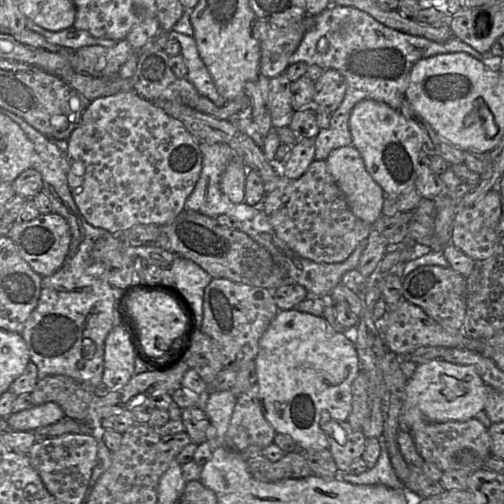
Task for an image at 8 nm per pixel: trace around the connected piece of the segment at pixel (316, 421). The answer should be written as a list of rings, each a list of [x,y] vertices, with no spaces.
[[[294,309],[279,310],[259,340],[255,363],[261,411],[275,432],[290,436],[299,450],[329,449],[320,419],[323,412],[328,412],[335,421],[346,421],[348,418],[352,401],[351,386],[360,370],[354,343],[344,332],[336,332],[323,316]]]

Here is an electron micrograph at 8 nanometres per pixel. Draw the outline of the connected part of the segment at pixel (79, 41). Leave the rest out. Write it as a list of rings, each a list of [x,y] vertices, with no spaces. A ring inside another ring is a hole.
[[[26,19],[25,27],[30,31],[40,34],[49,43],[70,50],[79,50],[80,48],[94,45],[112,47],[117,43],[115,40],[94,37],[86,31],[77,30],[73,27],[60,31],[49,31],[35,24],[30,19]]]

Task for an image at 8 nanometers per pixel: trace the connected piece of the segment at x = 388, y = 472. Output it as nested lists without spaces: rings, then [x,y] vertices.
[[[382,434],[378,439],[380,445],[380,454],[374,467],[367,469],[365,472],[359,475],[352,475],[342,472],[340,478],[341,480],[352,484],[382,484],[393,489],[403,487],[402,482],[397,478],[391,465]]]

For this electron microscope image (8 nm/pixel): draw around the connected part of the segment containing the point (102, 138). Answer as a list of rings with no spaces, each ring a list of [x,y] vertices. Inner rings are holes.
[[[130,88],[89,101],[78,126],[63,144],[67,179],[79,211],[92,226],[121,235],[136,224],[162,226],[184,210],[202,169],[202,153],[183,124]]]

